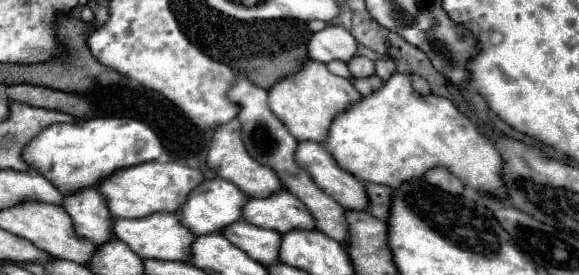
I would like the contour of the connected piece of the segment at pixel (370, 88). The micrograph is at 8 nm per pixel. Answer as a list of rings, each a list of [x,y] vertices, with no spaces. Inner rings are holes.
[[[376,75],[372,77],[366,77],[366,79],[352,79],[352,85],[362,93],[362,95],[368,95],[368,93],[374,93],[376,89],[380,89],[380,85],[384,85],[384,81]]]

